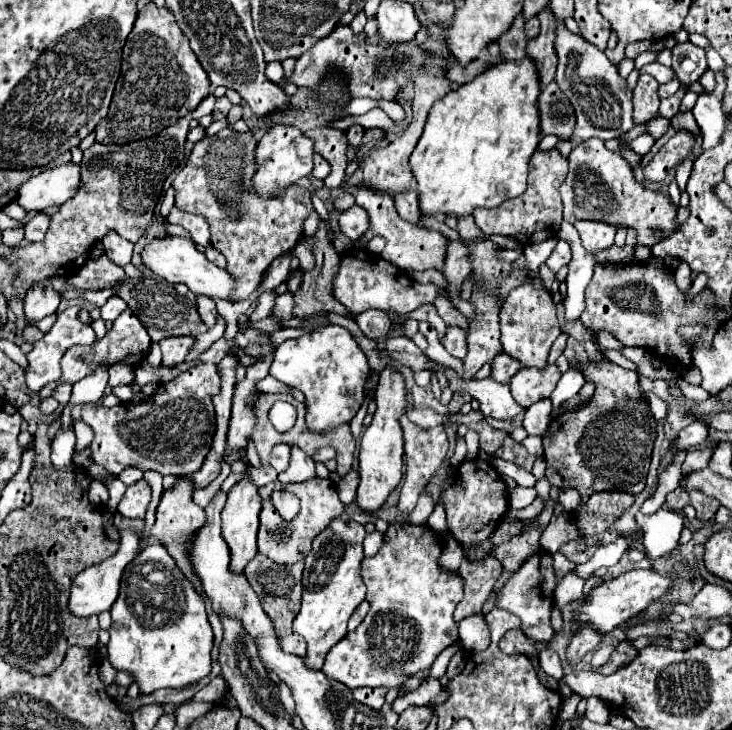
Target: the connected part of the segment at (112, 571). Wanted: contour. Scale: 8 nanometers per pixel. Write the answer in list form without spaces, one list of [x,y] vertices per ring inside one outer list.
[[[120,530],[120,534],[122,534],[122,542],[120,542],[118,552],[112,558],[108,558],[106,562],[100,562],[100,564],[94,564],[94,566],[86,568],[84,572],[80,572],[74,578],[72,588],[70,588],[70,600],[68,600],[68,608],[70,608],[70,612],[74,616],[88,618],[92,614],[106,612],[106,610],[110,610],[110,606],[118,598],[118,588],[120,588],[122,572],[124,572],[126,564],[132,562],[132,558],[138,554],[138,536],[136,536],[136,532]]]

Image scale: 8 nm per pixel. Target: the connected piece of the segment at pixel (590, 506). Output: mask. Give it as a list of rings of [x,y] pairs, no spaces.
[[[596,492],[586,506],[578,506],[572,518],[582,528],[584,538],[606,532],[622,513],[635,501],[635,495],[627,492]]]

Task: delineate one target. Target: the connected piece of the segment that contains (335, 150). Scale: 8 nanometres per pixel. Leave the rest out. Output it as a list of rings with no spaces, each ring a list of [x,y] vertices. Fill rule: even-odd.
[[[312,128],[304,132],[308,138],[314,140],[314,150],[324,156],[332,164],[332,172],[328,178],[324,178],[324,188],[340,188],[346,172],[346,132],[344,130],[332,130],[332,128]]]

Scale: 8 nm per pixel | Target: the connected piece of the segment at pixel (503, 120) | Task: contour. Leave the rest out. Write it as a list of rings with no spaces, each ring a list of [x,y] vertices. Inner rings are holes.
[[[502,60],[486,68],[472,82],[450,90],[430,108],[424,134],[410,156],[410,166],[418,184],[418,198],[422,216],[464,216],[472,208],[494,208],[508,198],[516,198],[526,190],[528,164],[542,138],[540,132],[540,80],[536,80],[536,64],[524,60]]]

